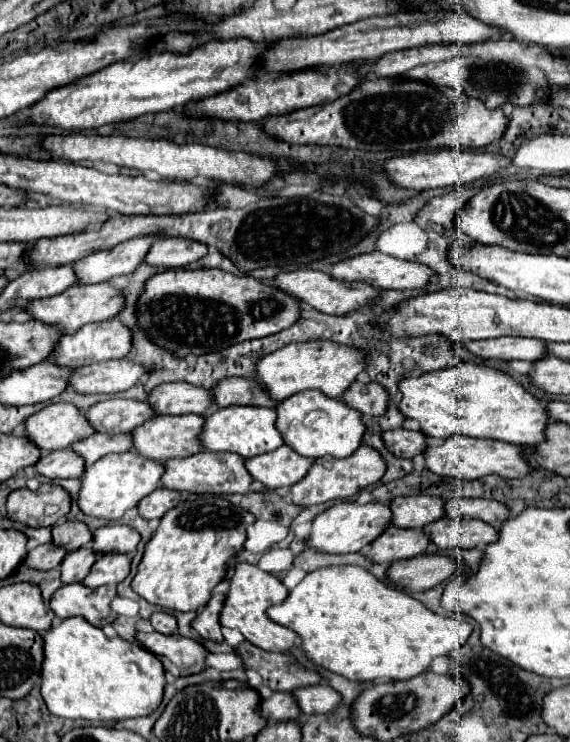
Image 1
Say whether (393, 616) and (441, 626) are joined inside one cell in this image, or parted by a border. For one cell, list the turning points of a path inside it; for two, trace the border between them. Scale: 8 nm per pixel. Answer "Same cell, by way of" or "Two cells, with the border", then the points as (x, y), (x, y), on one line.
Same cell, by way of (423, 622)

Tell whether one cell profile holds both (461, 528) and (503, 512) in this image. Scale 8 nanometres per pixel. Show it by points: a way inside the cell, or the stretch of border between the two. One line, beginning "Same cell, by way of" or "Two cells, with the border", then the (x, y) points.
Two cells, with the border (446, 516), (452, 517), (453, 519), (469, 518), (470, 520), (481, 520), (485, 521), (486, 524), (494, 525), (496, 528), (498, 528)

